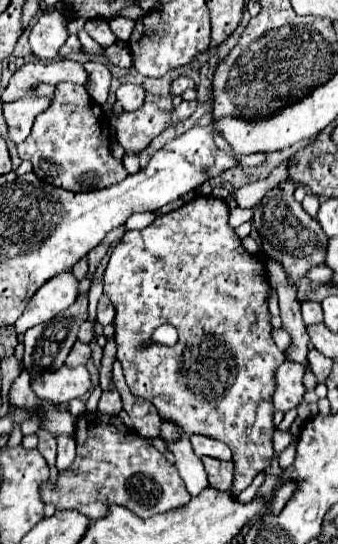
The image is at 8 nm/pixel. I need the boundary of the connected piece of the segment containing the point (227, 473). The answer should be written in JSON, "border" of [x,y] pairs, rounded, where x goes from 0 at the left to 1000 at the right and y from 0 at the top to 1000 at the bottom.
{"border":[[[601,840],[595,847],[618,873],[618,892],[648,903],[678,899],[689,884],[689,847],[636,847],[630,840]]]}

